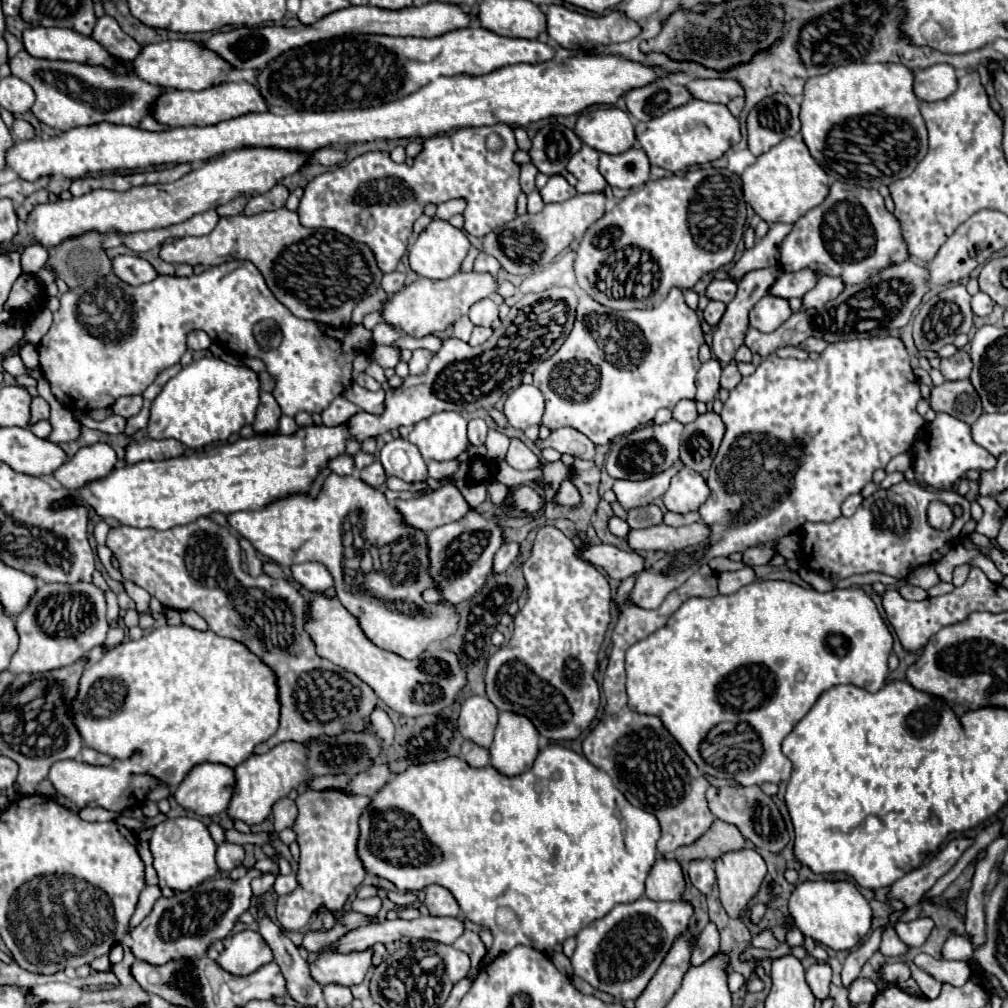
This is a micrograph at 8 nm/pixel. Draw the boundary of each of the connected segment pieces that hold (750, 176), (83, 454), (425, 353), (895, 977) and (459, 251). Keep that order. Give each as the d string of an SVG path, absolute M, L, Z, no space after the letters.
M788 137L760 155L756 163L742 173L742 189L746 203L766 223L796 223L796 219L826 199L830 181L822 167L808 153L806 143L802 139Z
M94 443L78 449L78 453L66 461L54 477L70 491L82 487L88 481L108 475L116 465L116 453L106 443Z
M416 349L416 351L412 351L412 357L410 357L410 361L408 361L410 375L422 375L422 373L426 371L432 355L434 355L434 353L428 351L428 349Z
M896 961L896 963L886 963L880 967L878 971L880 979L882 981L892 981L892 983L902 983L902 981L908 981L910 979L910 967L902 961Z
M434 217L432 223L418 235L416 243L410 249L410 267L420 277L448 279L460 271L460 265L462 265L468 249L470 249L470 241L462 229L456 229L448 221Z

